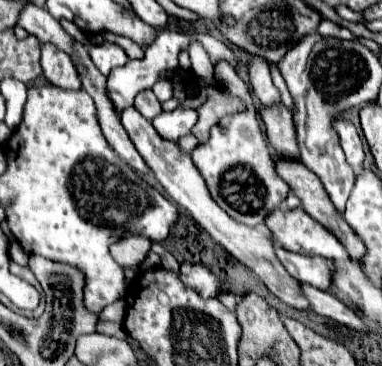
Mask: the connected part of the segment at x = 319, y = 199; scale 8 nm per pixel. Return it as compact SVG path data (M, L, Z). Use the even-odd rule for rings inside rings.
M274 157L274 159L276 159L278 175L282 175L282 179L284 179L284 181L290 185L290 189L294 191L294 195L302 201L302 209L304 209L312 219L316 219L318 223L322 223L328 231L332 231L332 233L336 235L336 239L340 239L340 243L346 247L346 251L348 251L348 255L350 255L352 261L362 259L362 257L366 255L366 247L364 247L362 239L358 239L358 235L354 233L354 229L344 221L342 215L338 215L336 207L330 203L330 199L328 199L328 195L326 195L326 189L322 187L320 179L318 179L312 171L308 171L302 163L282 163L282 159L278 159L278 157Z

